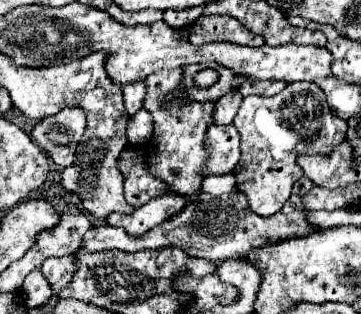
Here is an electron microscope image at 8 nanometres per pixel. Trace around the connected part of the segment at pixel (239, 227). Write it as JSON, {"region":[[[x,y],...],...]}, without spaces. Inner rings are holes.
{"region":[[[301,177],[287,203],[277,215],[271,217],[261,217],[249,213],[249,205],[245,195],[241,191],[231,191],[229,195],[219,195],[219,197],[207,197],[207,199],[197,199],[189,205],[185,205],[183,211],[173,215],[173,219],[167,219],[165,223],[153,227],[145,235],[139,235],[137,239],[125,235],[125,231],[111,227],[111,225],[95,225],[91,227],[85,237],[81,249],[85,251],[107,251],[107,249],[121,249],[121,251],[141,251],[141,249],[163,249],[167,245],[179,247],[187,251],[187,255],[193,257],[203,257],[203,259],[213,259],[213,261],[225,261],[231,257],[243,257],[253,249],[259,249],[263,245],[271,245],[277,241],[293,239],[297,235],[313,235],[319,231],[317,225],[311,225],[307,221],[307,211],[301,203],[301,195],[297,191],[309,191],[313,183],[307,177]]]}

